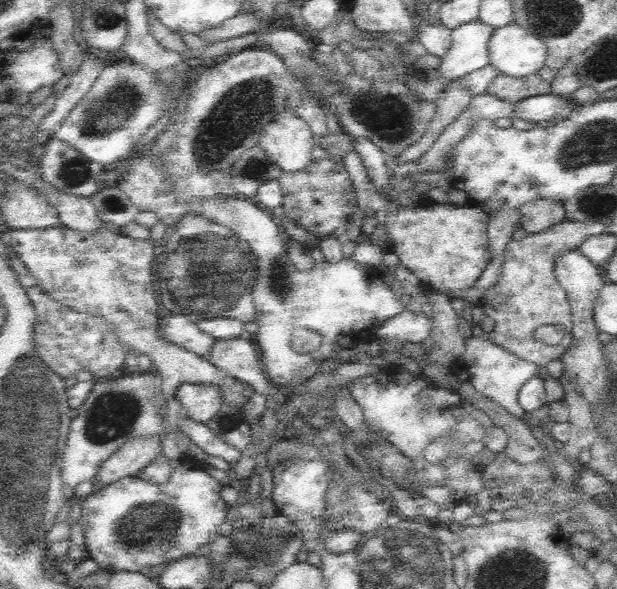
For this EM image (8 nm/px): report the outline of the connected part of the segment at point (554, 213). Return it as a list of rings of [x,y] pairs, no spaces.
[[[530,200],[520,208],[520,224],[528,234],[538,234],[554,224],[566,222],[566,208],[556,200]]]

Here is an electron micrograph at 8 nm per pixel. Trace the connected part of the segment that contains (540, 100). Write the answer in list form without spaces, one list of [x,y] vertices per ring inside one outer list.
[[[542,94],[542,96],[530,96],[514,106],[516,116],[530,120],[530,122],[542,122],[542,120],[554,120],[560,112],[564,112],[570,106],[566,98],[554,96],[554,94]]]

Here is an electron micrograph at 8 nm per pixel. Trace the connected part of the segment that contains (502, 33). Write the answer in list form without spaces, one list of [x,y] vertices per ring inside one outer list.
[[[516,22],[496,28],[488,40],[488,64],[500,74],[522,78],[542,70],[546,60],[544,42]]]

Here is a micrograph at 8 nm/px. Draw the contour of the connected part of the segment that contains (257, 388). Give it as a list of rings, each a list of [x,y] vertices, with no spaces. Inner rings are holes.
[[[232,338],[232,340],[218,340],[208,356],[210,364],[218,366],[218,370],[224,370],[228,378],[236,378],[244,384],[250,384],[256,394],[262,396],[280,396],[282,388],[272,386],[270,380],[266,380],[262,372],[262,360],[260,352],[254,346],[254,340],[248,338]]]

